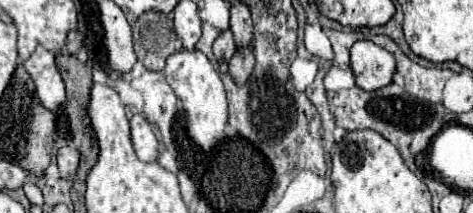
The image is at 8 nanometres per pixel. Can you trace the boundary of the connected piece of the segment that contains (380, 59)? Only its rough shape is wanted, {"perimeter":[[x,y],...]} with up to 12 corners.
{"perimeter":[[356,41],[350,61],[356,85],[392,83],[396,61],[372,41]]}

